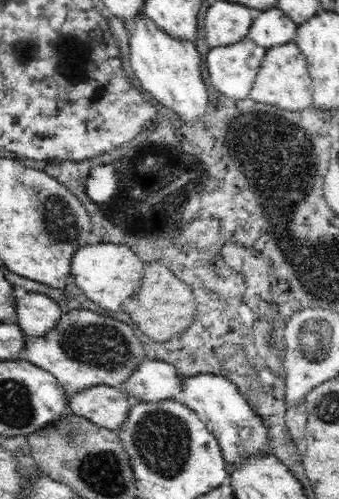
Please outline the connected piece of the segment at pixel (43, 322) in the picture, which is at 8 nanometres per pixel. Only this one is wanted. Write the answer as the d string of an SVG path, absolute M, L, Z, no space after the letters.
M26 292L24 297L16 299L17 323L23 331L26 338L43 336L49 332L62 315L62 309L54 299L45 294L37 294L37 292Z

